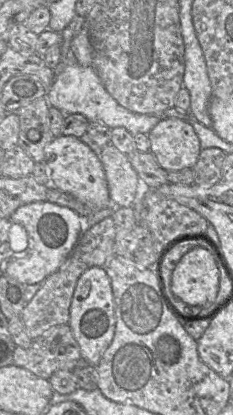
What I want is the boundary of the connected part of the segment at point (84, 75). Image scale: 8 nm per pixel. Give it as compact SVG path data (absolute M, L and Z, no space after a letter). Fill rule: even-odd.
M76 59L72 63L64 65L64 68L55 74L55 79L48 89L46 98L50 106L58 108L64 114L79 113L84 115L88 122L100 123L110 129L122 127L132 135L148 134L162 118L161 115L134 113L121 106L108 93L94 69L81 66L76 62Z

